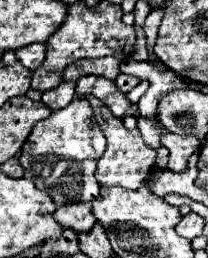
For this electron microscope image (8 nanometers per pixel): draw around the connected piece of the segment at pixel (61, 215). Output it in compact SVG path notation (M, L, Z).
M74 203L74 205L58 207L54 217L62 227L72 229L74 233L90 233L90 229L96 223L90 203Z

